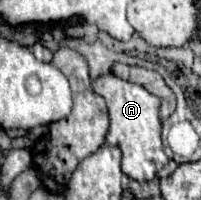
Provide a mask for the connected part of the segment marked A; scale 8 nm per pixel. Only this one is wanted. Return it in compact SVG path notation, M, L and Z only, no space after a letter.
M102 74L92 84L94 92L100 94L110 112L110 130L106 142L118 146L122 150L122 172L138 182L152 180L156 172L168 162L160 140L160 98L150 94L146 88L132 84L128 80L120 80L114 74Z

